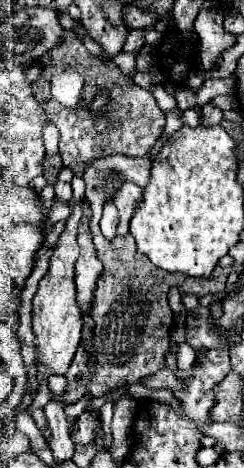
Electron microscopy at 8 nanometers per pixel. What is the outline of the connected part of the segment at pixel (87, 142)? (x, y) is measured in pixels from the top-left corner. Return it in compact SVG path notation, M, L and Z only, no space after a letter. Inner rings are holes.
M65 30L61 42L51 48L41 60L41 74L31 84L33 96L40 103L47 120L51 120L59 128L59 152L63 156L63 164L75 172L75 176L83 176L83 170L89 162L113 154L125 154L131 158L149 156L153 144L163 134L165 114L157 106L151 92L133 84L129 76L125 76L115 62L105 62L81 44L75 32ZM99 92L109 92L109 104L97 110L97 114L107 116L109 126L105 132L95 130L95 120L91 118L91 102Z

